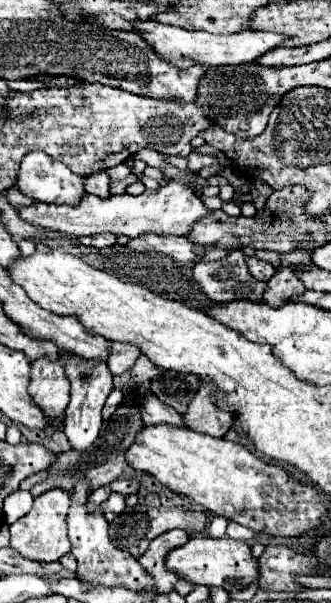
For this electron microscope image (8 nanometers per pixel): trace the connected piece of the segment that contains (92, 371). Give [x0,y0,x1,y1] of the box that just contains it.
[62,352,112,454]

